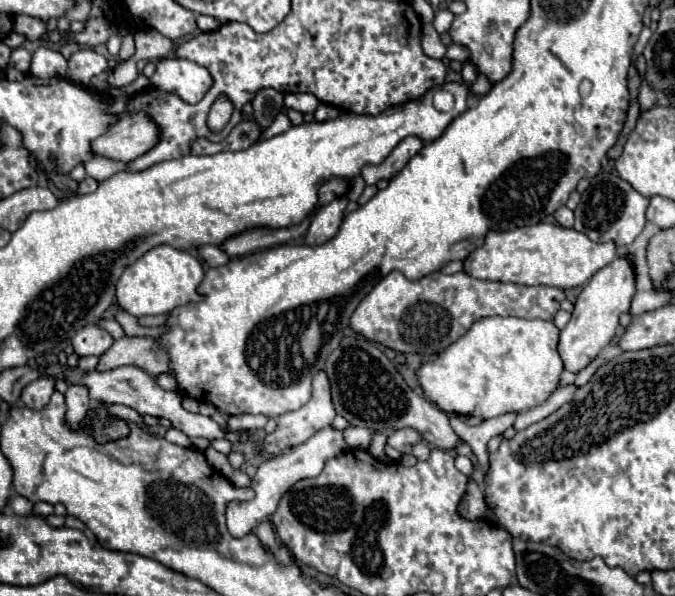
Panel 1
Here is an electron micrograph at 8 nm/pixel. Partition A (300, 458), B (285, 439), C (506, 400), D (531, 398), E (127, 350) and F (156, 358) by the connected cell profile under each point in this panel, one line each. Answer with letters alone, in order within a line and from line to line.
A
B
C D
E F

